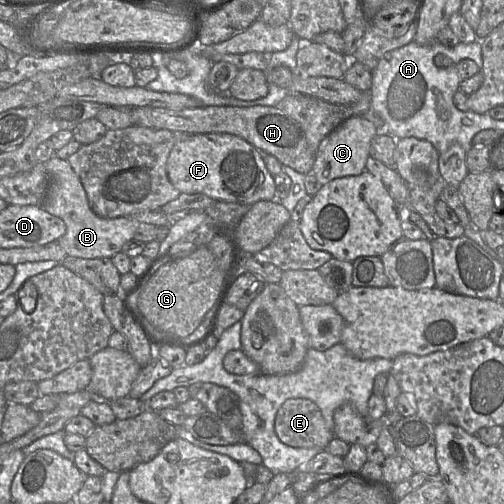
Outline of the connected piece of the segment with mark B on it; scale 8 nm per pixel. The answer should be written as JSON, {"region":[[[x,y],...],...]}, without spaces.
{"region":[[[53,156],[45,162],[49,186],[41,204],[49,214],[62,219],[66,233],[58,240],[67,255],[84,258],[112,258],[122,250],[124,244],[134,239],[140,222],[130,217],[107,219],[97,216],[90,208],[85,189],[67,160]]]}

